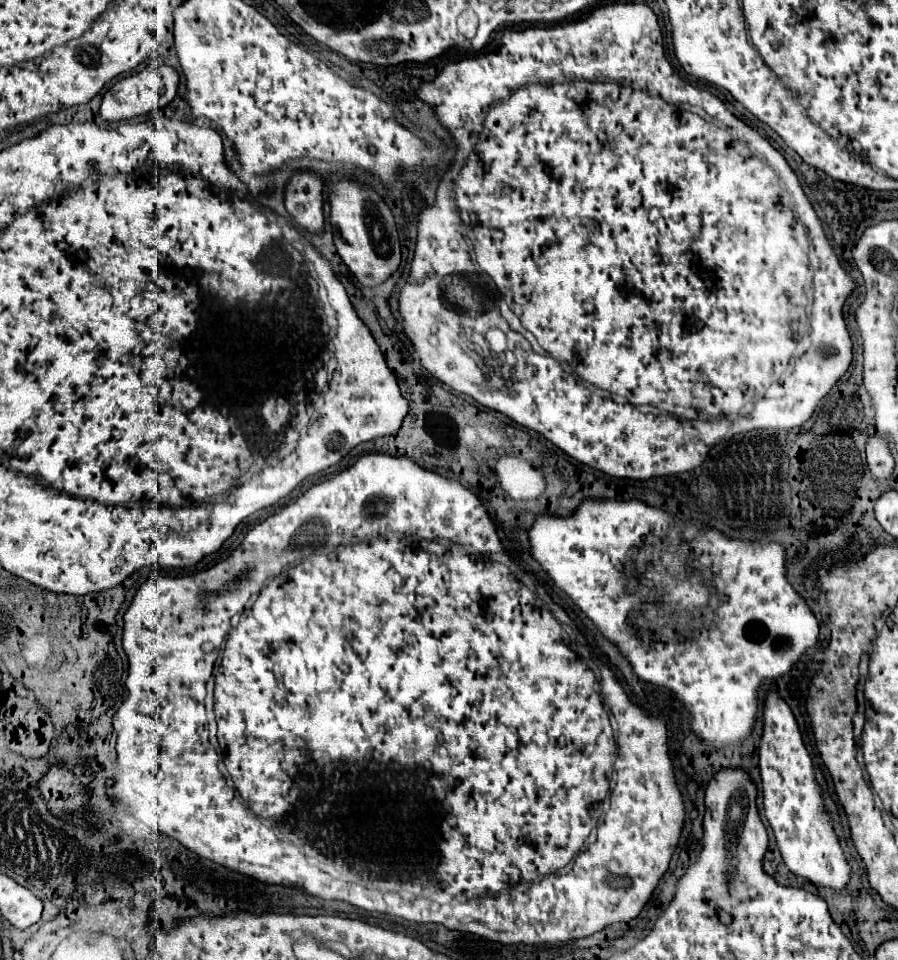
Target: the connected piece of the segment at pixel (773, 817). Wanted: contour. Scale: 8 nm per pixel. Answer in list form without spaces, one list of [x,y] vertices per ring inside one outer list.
[[[769,692],[763,706],[763,736],[759,746],[759,770],[763,780],[763,810],[775,834],[777,850],[785,866],[799,878],[835,892],[847,888],[851,866],[835,834],[825,808],[823,790],[815,778],[811,756],[803,744],[797,720],[777,692]]]

